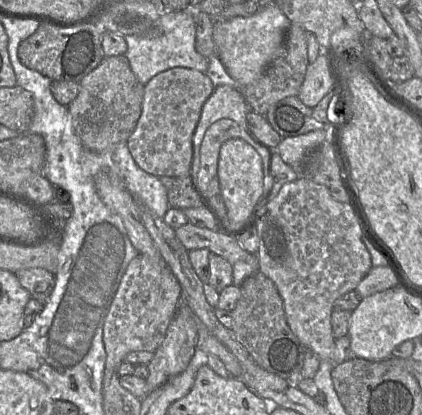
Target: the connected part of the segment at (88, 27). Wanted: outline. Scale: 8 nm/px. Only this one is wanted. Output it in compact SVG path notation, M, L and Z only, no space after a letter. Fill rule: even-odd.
M83 17L72 23L54 23L50 20L39 22L37 30L18 46L18 58L27 68L38 71L52 81L79 83L104 58L101 46L103 30L89 17Z

